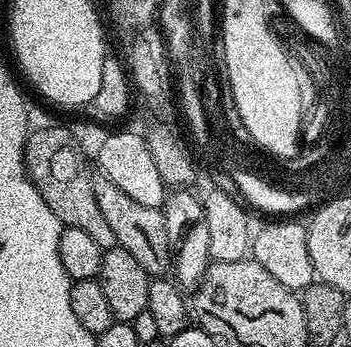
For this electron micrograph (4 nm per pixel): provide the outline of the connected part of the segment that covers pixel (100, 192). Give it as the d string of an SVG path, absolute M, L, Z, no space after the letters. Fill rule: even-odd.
M103 176L93 178L93 191L95 200L99 203L99 212L103 212L103 220L107 220L107 225L111 227L111 232L115 232L117 245L122 246L151 276L161 276L168 271L171 266L171 247L167 236L167 224L164 223L164 212L161 208L147 208L147 204L135 204L131 196L124 194L111 180Z

